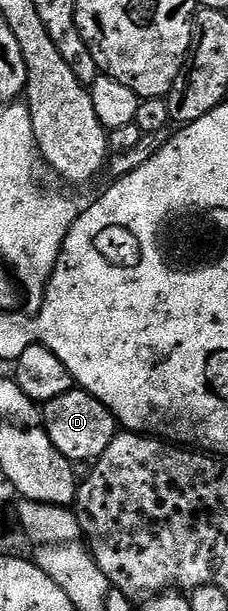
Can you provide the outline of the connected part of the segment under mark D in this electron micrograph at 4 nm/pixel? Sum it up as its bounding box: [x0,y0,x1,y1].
[42,388,118,464]

